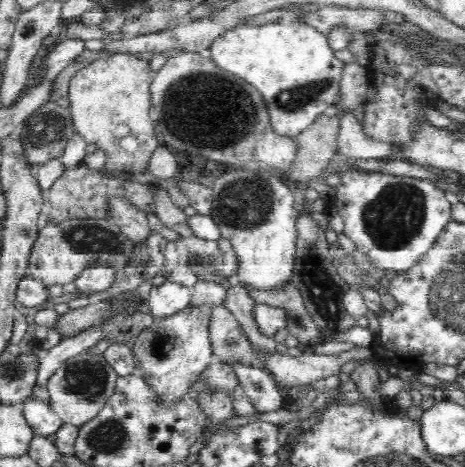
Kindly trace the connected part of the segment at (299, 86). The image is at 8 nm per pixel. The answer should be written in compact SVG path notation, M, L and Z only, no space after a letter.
M301 20L291 24L277 21L255 26L243 22L216 38L210 49L211 58L219 68L252 84L262 94L266 109L270 113L271 126L278 134L296 137L309 125L313 125L319 116L329 113L333 105L340 100L345 63L335 57L335 50L329 46L327 35Z

